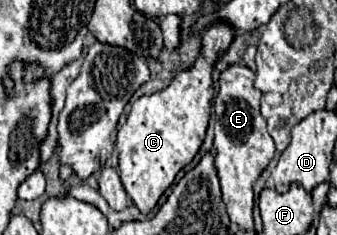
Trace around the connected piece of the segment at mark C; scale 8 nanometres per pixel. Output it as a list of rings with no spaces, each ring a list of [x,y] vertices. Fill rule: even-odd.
[[[228,23],[208,27],[202,35],[202,55],[198,61],[190,69],[178,73],[166,89],[152,95],[142,95],[132,105],[126,125],[118,131],[118,173],[126,193],[144,215],[172,185],[178,171],[194,159],[204,141],[214,97],[212,69],[216,59],[232,43],[234,33],[234,27],[228,27]]]

